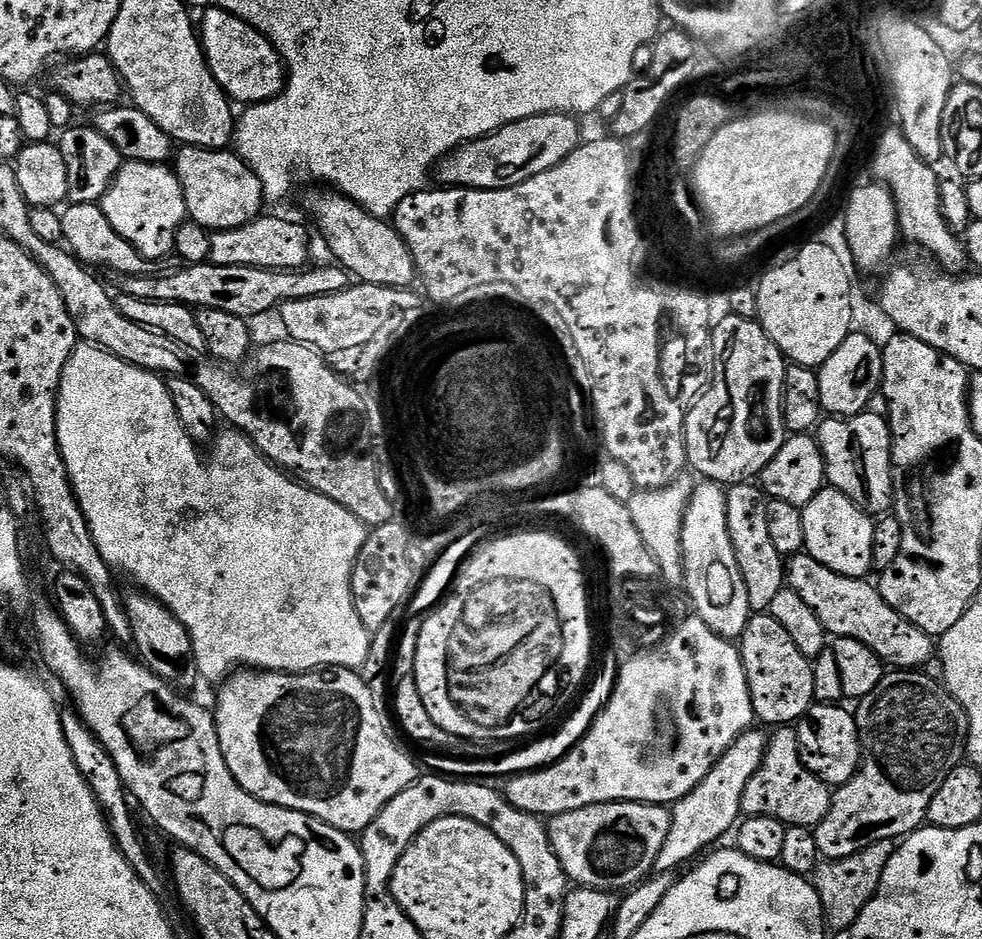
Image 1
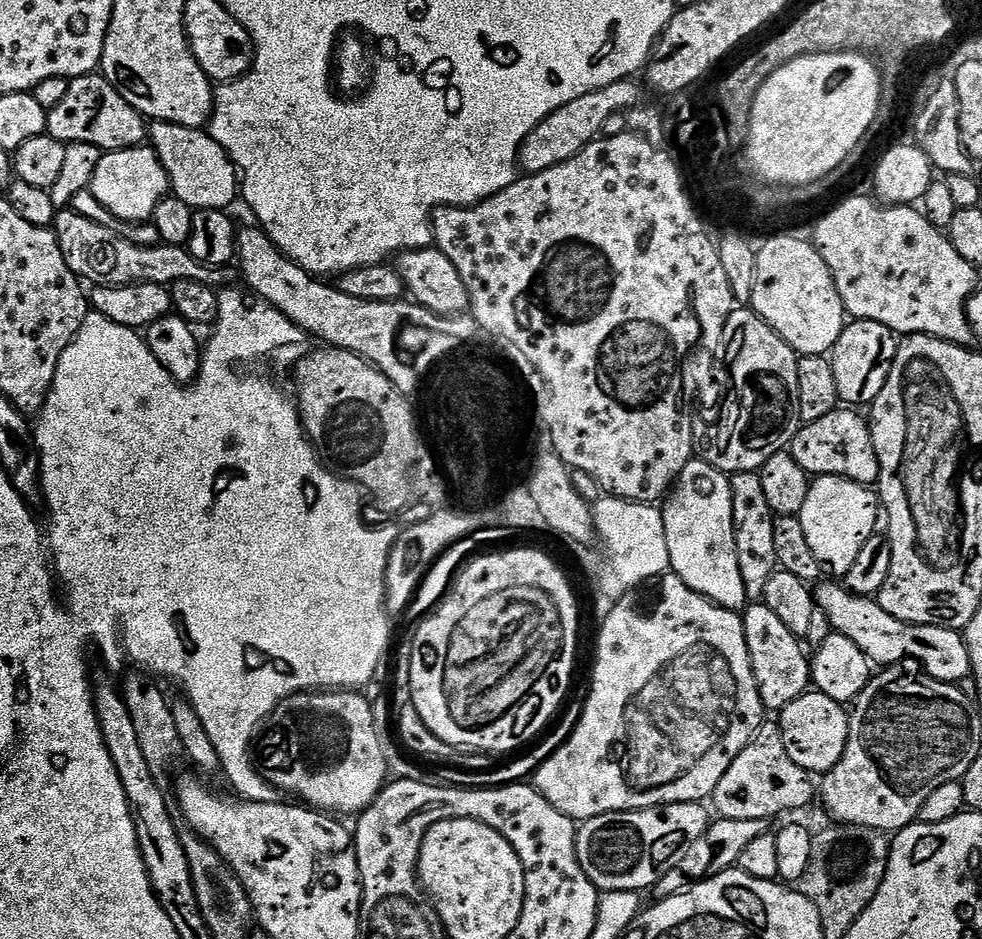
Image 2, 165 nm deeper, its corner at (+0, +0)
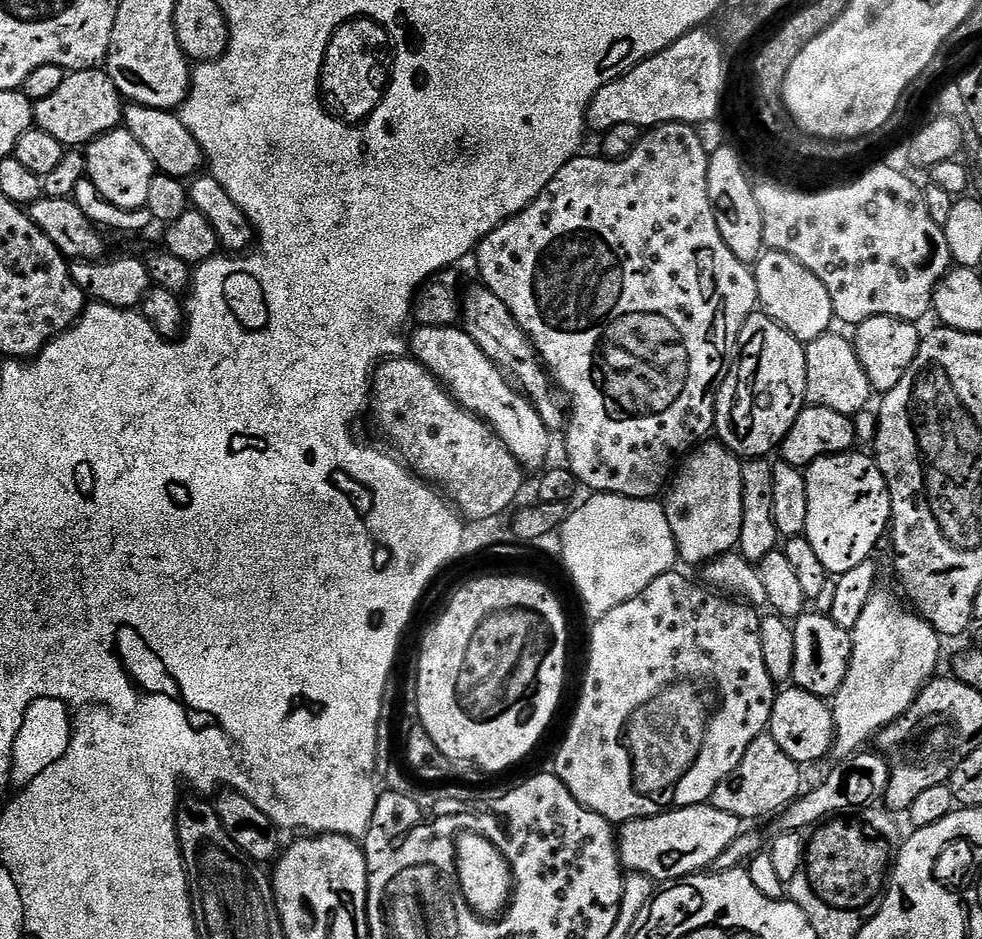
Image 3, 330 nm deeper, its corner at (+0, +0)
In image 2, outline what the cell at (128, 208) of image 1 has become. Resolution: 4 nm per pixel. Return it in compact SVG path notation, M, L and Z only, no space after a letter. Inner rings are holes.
M151 146L127 148L124 151L103 153L98 162L98 170L94 170L92 197L112 215L113 221L125 220L128 224L140 224L143 220L151 221L159 204L169 195L168 175L162 162L156 157L156 149Z

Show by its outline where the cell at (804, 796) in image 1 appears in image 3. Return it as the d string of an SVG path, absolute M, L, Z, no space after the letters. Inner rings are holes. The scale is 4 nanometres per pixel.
M770 734L759 736L750 742L740 765L726 779L718 782L710 803L712 807L726 810L744 822L755 816L768 816L771 812L783 813L801 795L800 772L801 765L794 763Z

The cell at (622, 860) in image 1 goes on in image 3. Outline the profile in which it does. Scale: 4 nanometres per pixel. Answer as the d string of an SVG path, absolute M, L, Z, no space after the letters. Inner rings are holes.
M711 803L674 808L645 820L628 820L618 828L620 863L629 873L640 872L653 882L678 880L715 865L718 854L742 831L740 817L718 810Z

